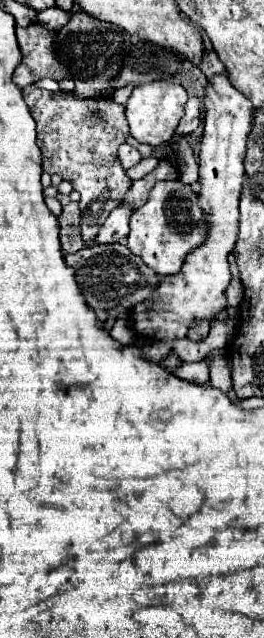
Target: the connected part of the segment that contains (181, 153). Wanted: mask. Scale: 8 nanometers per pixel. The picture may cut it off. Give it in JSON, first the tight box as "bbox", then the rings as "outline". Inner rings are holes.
{"bbox":[161,134,199,184],"outline":[[[173,134],[173,138],[167,144],[163,144],[163,148],[165,148],[165,154],[161,158],[167,160],[169,164],[173,164],[173,168],[177,168],[179,180],[183,184],[197,182],[199,164],[197,164],[197,158],[195,158],[193,144],[189,144],[189,136]]]}

